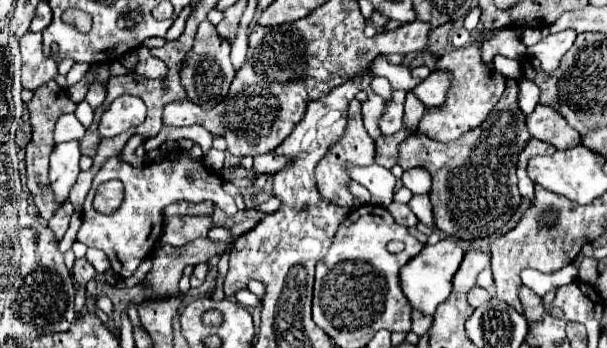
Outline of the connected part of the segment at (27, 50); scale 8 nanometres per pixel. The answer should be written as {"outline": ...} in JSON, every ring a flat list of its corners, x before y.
{"outline":[[28,32,20,38,20,54,22,58,21,82,24,88,36,90,38,86,52,80,58,70,52,58,46,58,42,52,42,34]]}

